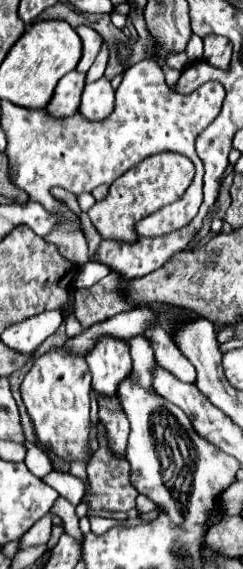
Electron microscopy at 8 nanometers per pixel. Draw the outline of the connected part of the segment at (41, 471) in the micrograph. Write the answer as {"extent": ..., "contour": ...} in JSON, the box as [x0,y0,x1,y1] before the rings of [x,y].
{"extent":[25,442,53,478],"contour":[[[27,442],[27,458],[25,458],[25,464],[39,478],[47,476],[53,470],[51,460],[47,458],[47,454],[41,448],[37,448],[35,444],[31,444],[31,442]]]}

